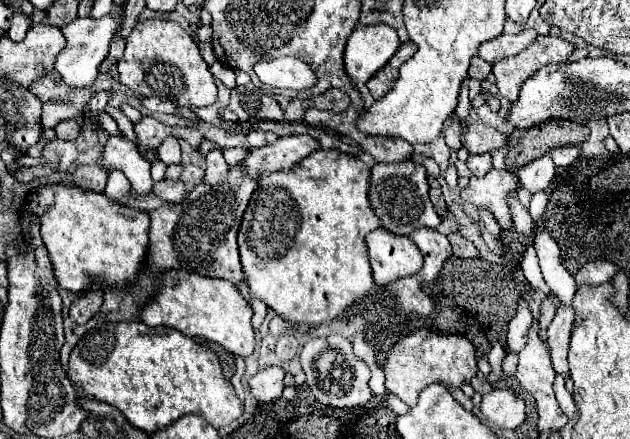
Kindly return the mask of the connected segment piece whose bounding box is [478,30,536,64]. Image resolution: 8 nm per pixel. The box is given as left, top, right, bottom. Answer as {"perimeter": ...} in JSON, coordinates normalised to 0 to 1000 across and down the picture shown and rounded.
{"perimeter":[[[829,68],[825,77],[794,77],[781,96],[768,96],[762,105],[759,128],[765,137],[784,146],[787,137],[800,137],[806,128],[816,128],[816,123],[829,118],[838,100],[844,100],[848,87],[851,87],[848,68]]]}

